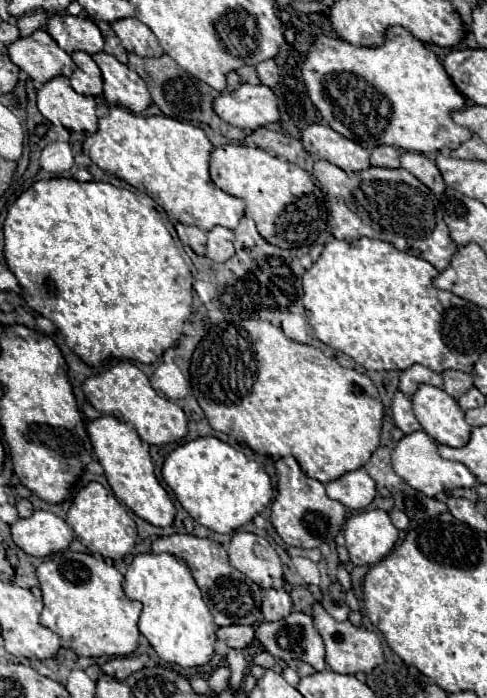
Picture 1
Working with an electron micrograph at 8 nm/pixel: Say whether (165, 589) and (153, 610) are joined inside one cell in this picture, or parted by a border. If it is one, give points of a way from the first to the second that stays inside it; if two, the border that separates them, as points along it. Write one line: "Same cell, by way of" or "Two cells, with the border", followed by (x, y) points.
Same cell, by way of (159, 612)

